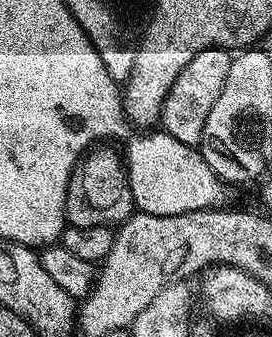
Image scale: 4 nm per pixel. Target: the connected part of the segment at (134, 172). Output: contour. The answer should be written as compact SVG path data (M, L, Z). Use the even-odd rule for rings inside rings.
M145 130L133 134L123 147L123 159L129 173L133 203L147 214L170 216L204 208L219 208L226 203L227 185L207 166L192 144L179 142L163 130Z

